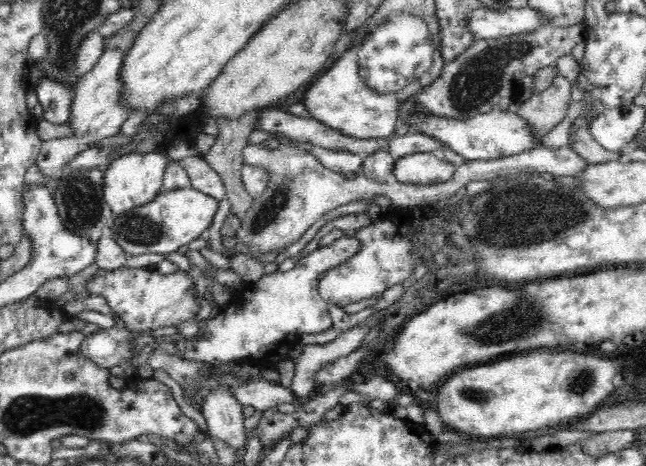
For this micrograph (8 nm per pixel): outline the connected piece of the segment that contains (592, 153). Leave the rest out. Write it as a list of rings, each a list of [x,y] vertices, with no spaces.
[[[588,126],[569,130],[569,144],[588,164],[600,164],[623,159],[620,152],[612,152],[602,147],[590,133]]]

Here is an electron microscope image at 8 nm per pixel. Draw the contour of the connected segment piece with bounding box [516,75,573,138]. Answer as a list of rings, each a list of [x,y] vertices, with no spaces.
[[[562,75],[556,76],[545,91],[534,93],[516,111],[534,127],[534,135],[542,138],[564,120],[571,105],[572,83]]]

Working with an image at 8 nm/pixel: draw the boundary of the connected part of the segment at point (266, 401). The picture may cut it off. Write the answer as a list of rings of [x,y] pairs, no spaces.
[[[256,380],[244,386],[238,386],[233,390],[234,397],[238,399],[242,407],[254,407],[257,411],[275,409],[278,405],[290,402],[302,404],[306,398],[301,399],[292,393],[291,388],[284,388],[281,385],[274,385],[268,380]]]

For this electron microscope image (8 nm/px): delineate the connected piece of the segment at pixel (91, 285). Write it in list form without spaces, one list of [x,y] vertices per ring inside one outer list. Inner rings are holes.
[[[99,268],[88,280],[86,294],[102,295],[108,304],[124,319],[124,325],[136,332],[158,330],[165,326],[181,325],[186,319],[193,319],[200,306],[196,303],[196,286],[188,271],[176,270],[161,274],[156,268],[118,268],[112,271]]]

